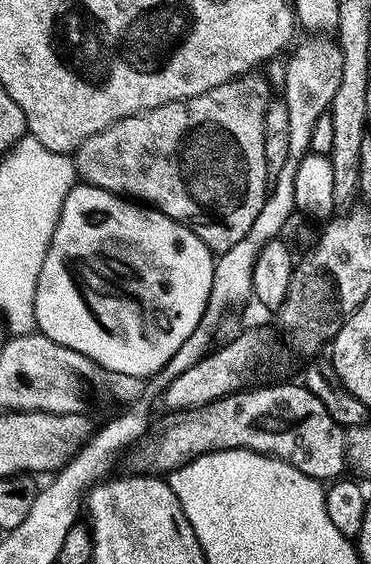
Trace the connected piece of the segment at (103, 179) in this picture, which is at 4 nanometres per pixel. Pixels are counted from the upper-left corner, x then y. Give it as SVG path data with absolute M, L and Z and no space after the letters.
M241 75L222 83L197 97L171 101L145 113L130 115L113 125L107 125L98 135L90 135L76 149L74 160L77 178L83 184L102 187L111 193L135 199L145 206L165 213L170 219L187 225L219 255L250 231L269 195L270 180L266 165L263 121L270 94L268 85L256 75Z

